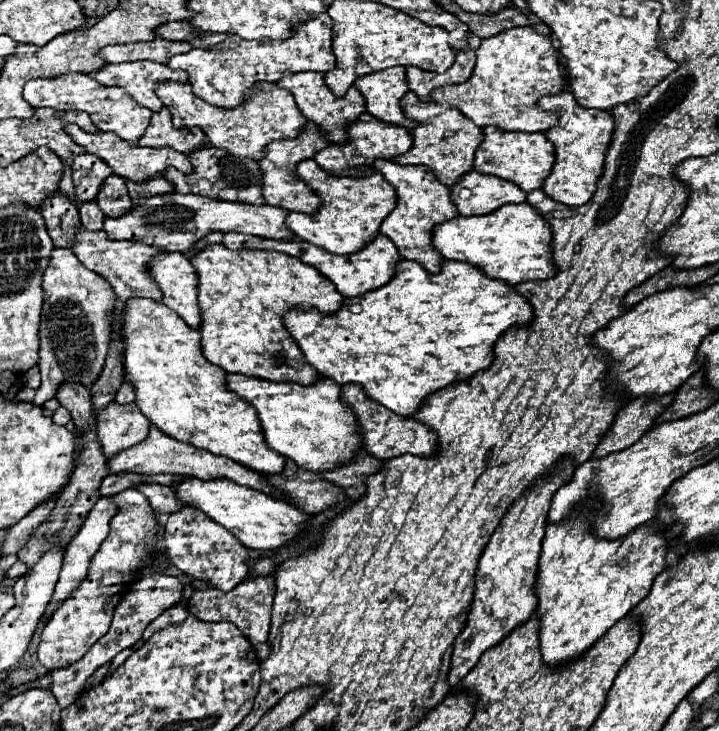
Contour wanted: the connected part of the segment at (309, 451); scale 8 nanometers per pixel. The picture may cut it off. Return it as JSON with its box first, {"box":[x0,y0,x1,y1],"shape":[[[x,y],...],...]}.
{"box":[226,374,362,472],"shape":[[[226,374],[226,388],[256,408],[266,446],[294,460],[304,470],[320,472],[320,470],[336,468],[336,464],[344,464],[352,460],[354,452],[362,448],[358,426],[356,426],[356,416],[352,414],[348,406],[344,408],[344,404],[340,402],[340,384],[336,384],[334,380],[318,378],[314,384],[302,386],[302,384],[292,384],[292,382],[268,382],[260,378],[242,376],[242,374]]]}

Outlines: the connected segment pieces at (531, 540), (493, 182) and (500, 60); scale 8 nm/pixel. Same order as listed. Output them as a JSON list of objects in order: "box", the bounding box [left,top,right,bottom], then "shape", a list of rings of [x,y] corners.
[{"box":[446,462,574,686],"shape":[[[562,462],[558,466],[546,480],[534,484],[524,496],[520,496],[510,506],[510,510],[502,518],[500,526],[492,534],[488,546],[484,548],[478,560],[472,606],[462,632],[454,640],[452,664],[446,678],[450,686],[456,686],[476,666],[476,662],[488,648],[500,644],[512,630],[524,624],[536,610],[534,578],[538,570],[540,544],[546,530],[550,498],[552,498],[552,492],[556,492],[556,488],[560,488],[564,482],[568,482],[568,478],[574,472],[572,464]]]},{"box":[450,170,526,216],"shape":[[[470,170],[460,176],[454,186],[450,186],[450,198],[458,214],[482,216],[494,212],[504,204],[524,202],[526,192],[508,180]]]},{"box":[430,26,566,132],"shape":[[[518,26],[518,28],[510,28],[492,38],[482,40],[480,48],[476,50],[476,66],[474,66],[472,76],[462,84],[436,88],[430,96],[430,100],[436,104],[450,104],[450,106],[458,108],[466,118],[470,118],[480,128],[496,126],[506,132],[544,132],[548,126],[556,124],[556,116],[542,114],[536,108],[536,100],[544,94],[556,94],[556,92],[564,90],[564,82],[566,82],[566,74],[564,74],[564,70],[560,72],[558,52],[554,50],[550,36],[536,34],[528,26]]]}]

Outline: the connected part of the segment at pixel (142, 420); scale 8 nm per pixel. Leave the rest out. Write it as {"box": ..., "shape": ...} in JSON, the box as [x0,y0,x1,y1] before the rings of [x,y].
{"box":[96,402,150,458],"shape":[[[110,402],[100,414],[96,422],[96,434],[100,448],[106,458],[126,450],[148,436],[150,422],[144,414],[132,404],[116,404]]]}

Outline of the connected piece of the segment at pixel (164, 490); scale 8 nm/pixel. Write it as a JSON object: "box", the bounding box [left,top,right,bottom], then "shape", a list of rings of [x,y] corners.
{"box":[136,484,182,514],"shape":[[[140,484],[136,488],[138,492],[144,492],[152,504],[152,508],[160,514],[172,514],[182,508],[182,504],[176,500],[174,490],[170,486],[160,486],[160,484]]]}

